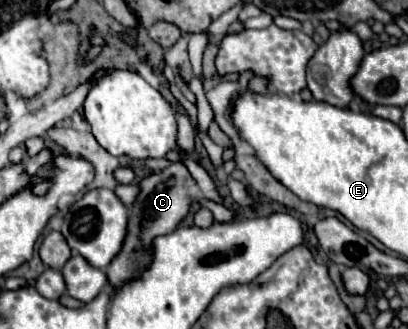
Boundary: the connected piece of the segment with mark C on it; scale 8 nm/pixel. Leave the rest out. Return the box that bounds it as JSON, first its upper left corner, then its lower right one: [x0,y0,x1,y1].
[107,160,195,288]

